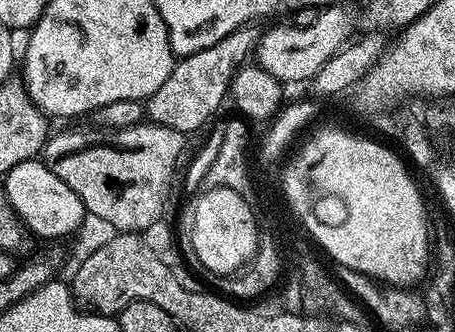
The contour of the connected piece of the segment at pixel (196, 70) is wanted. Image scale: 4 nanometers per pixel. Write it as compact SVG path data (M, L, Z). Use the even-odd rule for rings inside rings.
M260 24L241 25L235 31L231 31L231 35L227 35L227 39L219 39L219 43L215 43L215 47L207 47L195 55L180 58L174 64L171 75L167 75L167 83L163 83L163 87L159 87L159 91L155 91L155 95L151 95L147 99L148 120L152 124L171 127L175 131L186 135L192 135L200 125L207 124L216 115L217 108L224 101L226 104L229 97L229 83L232 81L234 74L237 73L239 66L246 60L244 57L248 53L250 56L256 50L261 41L262 32L263 29Z

